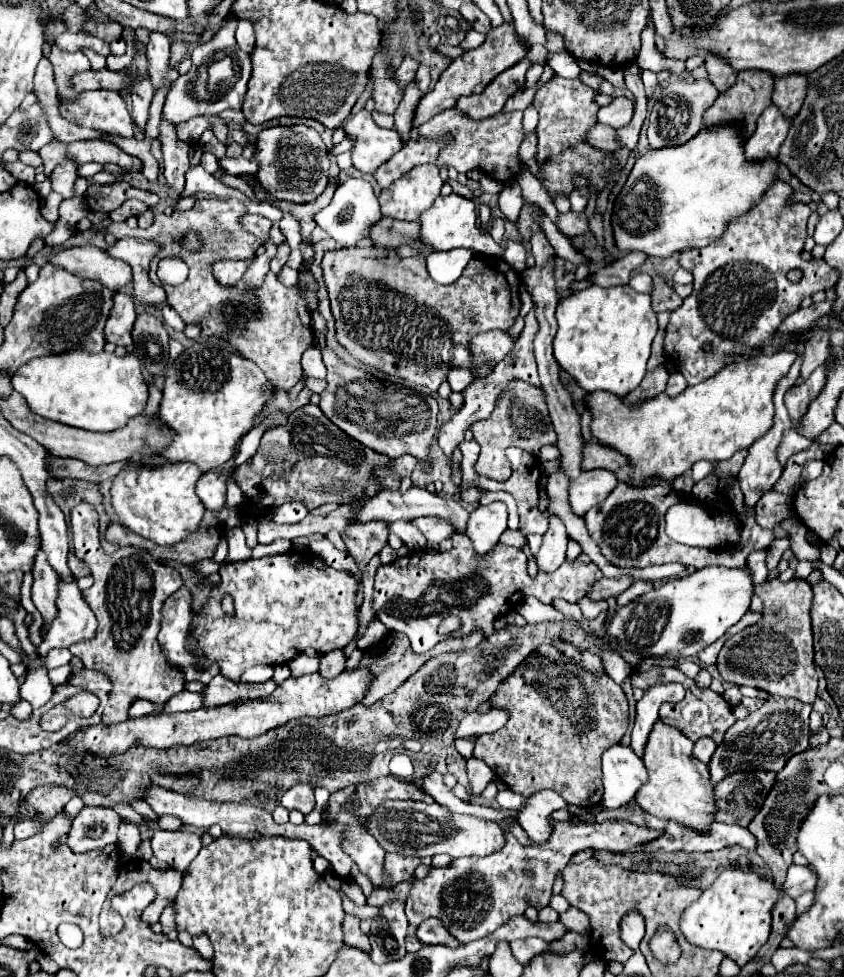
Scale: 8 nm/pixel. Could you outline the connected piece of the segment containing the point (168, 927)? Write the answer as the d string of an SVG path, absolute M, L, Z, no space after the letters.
M172 904L164 908L162 916L160 916L160 924L162 924L162 934L168 934L174 930L174 910L172 910Z

